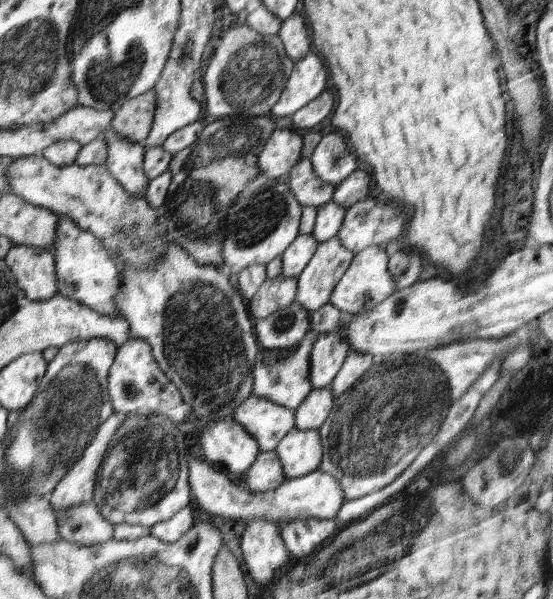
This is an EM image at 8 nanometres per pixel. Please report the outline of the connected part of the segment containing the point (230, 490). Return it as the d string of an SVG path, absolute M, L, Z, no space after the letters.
M194 457L190 463L190 486L193 500L210 514L224 518L234 518L246 525L254 518L263 517L279 525L296 518L318 518L335 520L341 505L345 503L344 489L331 474L318 469L307 476L288 478L274 491L250 491L242 485L234 485L226 472L216 468L206 460Z

